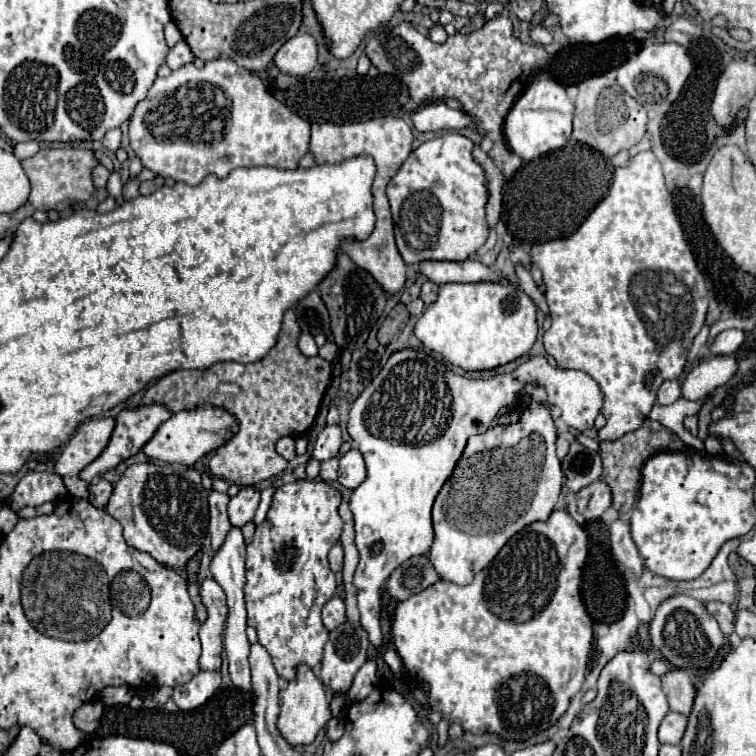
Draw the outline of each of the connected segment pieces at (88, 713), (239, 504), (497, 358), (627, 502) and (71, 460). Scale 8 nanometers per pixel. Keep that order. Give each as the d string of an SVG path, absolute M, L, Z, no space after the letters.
M87 702L87 704L83 704L81 708L75 710L73 724L75 724L77 730L81 730L85 734L91 734L91 732L95 732L95 728L101 720L101 714L103 714L103 704L101 702Z
M245 486L239 490L235 498L229 500L229 520L233 526L243 526L255 518L255 510L259 506L261 490L257 486Z
M505 278L505 282L443 284L437 302L425 308L415 324L415 336L453 366L473 372L491 370L527 354L537 340L537 328L533 298Z
M645 420L641 428L617 438L617 440L601 440L599 442L599 456L603 460L603 480L609 484L613 492L613 506L619 512L627 512L633 508L639 492L639 480L641 480L641 468L643 464L657 452L673 452L683 450L685 444L679 438L671 438L671 430L665 428L659 422Z
M91 418L77 428L75 436L61 450L55 462L55 474L63 478L63 484L71 496L87 498L87 482L79 478L79 472L105 450L113 428L113 418Z

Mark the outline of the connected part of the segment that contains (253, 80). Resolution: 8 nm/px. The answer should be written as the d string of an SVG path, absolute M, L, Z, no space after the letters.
M219 56L203 68L185 64L171 72L171 76L157 78L147 98L137 104L129 120L129 146L151 172L195 186L209 172L225 178L235 168L297 168L299 160L309 152L309 122L283 106L257 74L235 64L227 56Z

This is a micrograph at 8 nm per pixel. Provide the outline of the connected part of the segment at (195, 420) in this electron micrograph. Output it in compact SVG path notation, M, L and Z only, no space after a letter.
M199 406L189 412L181 410L173 414L167 422L163 422L153 434L153 438L143 446L143 452L149 460L163 460L169 464L193 466L207 452L219 448L233 432L237 432L237 422L231 414L227 414L223 408Z

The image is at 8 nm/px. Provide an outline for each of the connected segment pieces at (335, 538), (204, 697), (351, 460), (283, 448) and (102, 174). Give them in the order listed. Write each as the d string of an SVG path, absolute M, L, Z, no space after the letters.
M295 480L277 488L273 504L267 512L263 524L257 526L253 542L247 546L245 560L245 606L247 606L247 624L257 630L259 644L271 654L275 670L281 678L295 678L297 664L305 662L315 668L323 658L323 646L327 642L329 630L321 622L323 604L335 594L337 582L335 574L329 568L327 554L339 542L343 532L343 520L339 516L339 504L343 496L341 490L333 488L323 480Z
M201 670L191 682L173 688L173 702L181 710L195 710L203 706L221 688L221 672Z
M349 450L339 458L339 484L355 490L367 478L365 460L359 450Z
M285 436L285 438L279 438L277 440L277 452L285 458L285 460L293 460L297 454L295 454L295 438L291 436Z
M97 164L93 168L93 184L95 184L95 188L103 188L107 184L107 178L109 178L109 170L105 166Z

